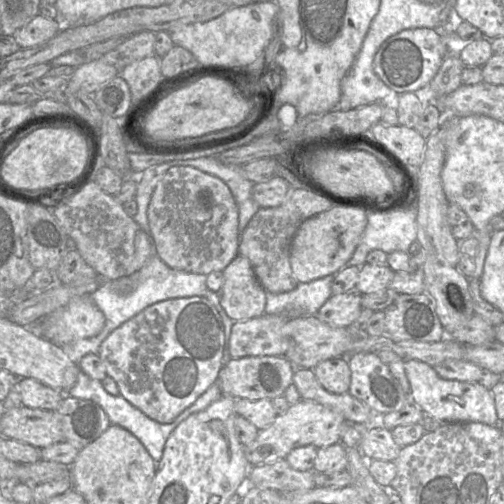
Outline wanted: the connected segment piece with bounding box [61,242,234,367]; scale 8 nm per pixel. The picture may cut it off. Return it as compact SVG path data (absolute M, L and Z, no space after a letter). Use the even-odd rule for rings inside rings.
M152 242L152 255L140 270L130 275L130 279L133 281L133 290L131 292L116 292L113 289L112 281L102 281L100 286L90 295L96 306L103 312L106 319L101 332L92 337L82 338L62 344L61 347L68 357L74 363L78 364L82 357L86 354L98 354L101 343L113 330L125 321L137 315L147 306L171 298L202 296L208 299L215 306L224 325L225 344L222 358L223 367L229 360L232 359L229 353L229 339L234 320L227 315L224 308L221 306L219 293L214 292L207 287L206 277L207 275L204 274L185 272L169 267L156 254L154 243Z

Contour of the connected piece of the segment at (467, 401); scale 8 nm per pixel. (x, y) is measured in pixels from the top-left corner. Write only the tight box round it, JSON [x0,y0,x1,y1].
[404,361,498,425]

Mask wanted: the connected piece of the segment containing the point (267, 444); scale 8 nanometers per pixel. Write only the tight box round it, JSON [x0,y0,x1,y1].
[244,398,345,465]

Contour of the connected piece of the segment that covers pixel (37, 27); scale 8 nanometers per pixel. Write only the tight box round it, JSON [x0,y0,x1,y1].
[13,13,61,48]

